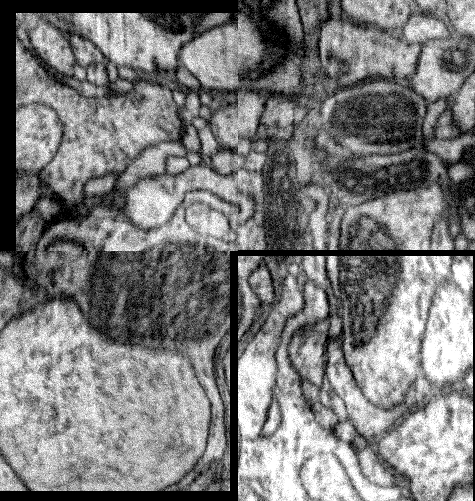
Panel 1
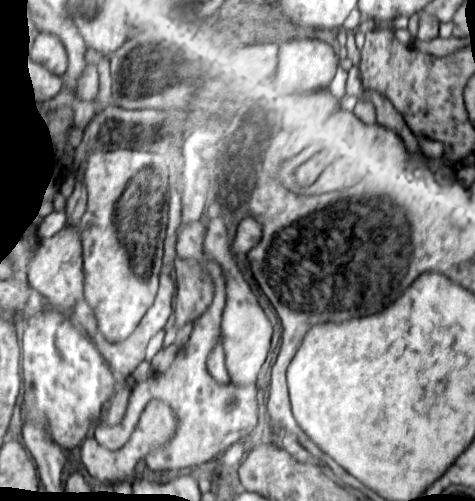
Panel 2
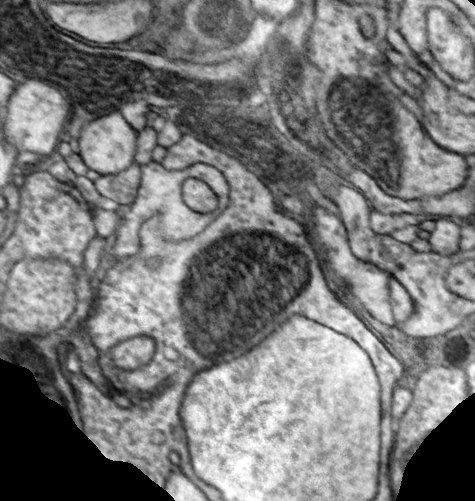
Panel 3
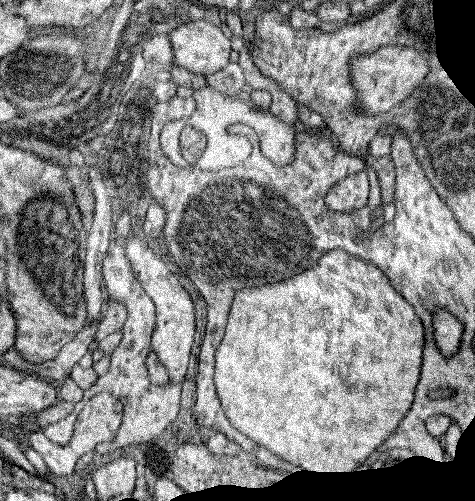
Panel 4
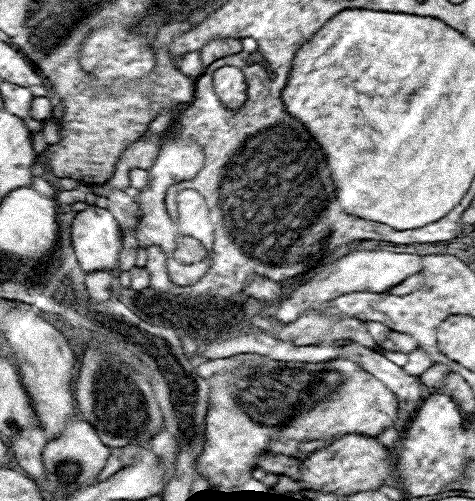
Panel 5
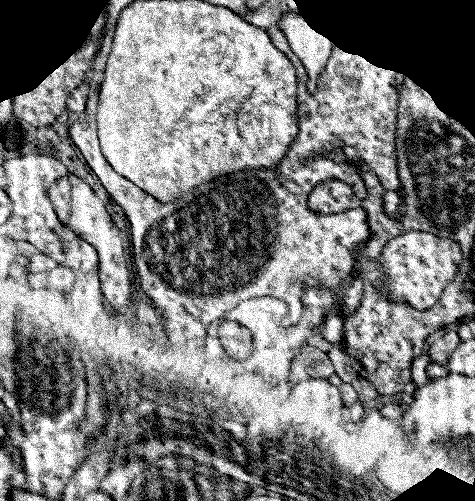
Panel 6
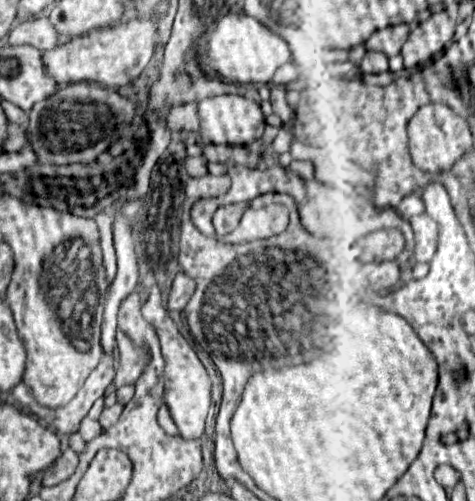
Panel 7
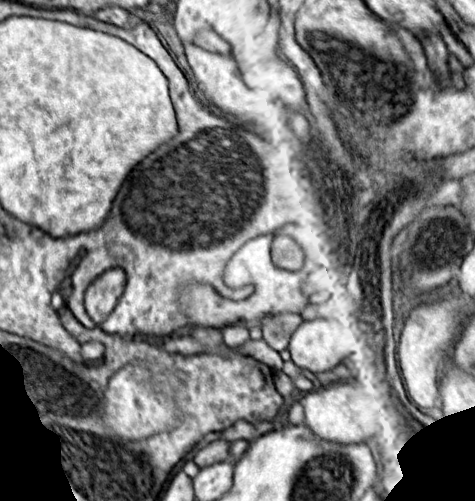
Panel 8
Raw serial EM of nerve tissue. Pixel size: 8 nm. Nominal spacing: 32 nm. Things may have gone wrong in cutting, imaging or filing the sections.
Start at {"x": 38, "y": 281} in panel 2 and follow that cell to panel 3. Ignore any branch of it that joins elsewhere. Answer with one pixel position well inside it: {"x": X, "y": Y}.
{"x": 459, "y": 125}

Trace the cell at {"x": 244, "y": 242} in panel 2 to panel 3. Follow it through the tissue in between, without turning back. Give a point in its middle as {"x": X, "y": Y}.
{"x": 293, "y": 204}

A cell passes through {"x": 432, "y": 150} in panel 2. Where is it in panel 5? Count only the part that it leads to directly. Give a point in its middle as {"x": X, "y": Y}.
{"x": 160, "y": 125}

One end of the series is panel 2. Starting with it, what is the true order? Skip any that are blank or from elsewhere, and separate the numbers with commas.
2, 1, 7, 5, 4, 8, 6, 3

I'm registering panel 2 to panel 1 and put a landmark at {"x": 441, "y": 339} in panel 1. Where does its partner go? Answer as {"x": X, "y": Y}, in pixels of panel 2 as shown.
{"x": 67, "y": 274}

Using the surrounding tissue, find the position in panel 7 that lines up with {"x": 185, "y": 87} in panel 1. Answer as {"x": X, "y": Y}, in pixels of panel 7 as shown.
{"x": 284, "y": 85}

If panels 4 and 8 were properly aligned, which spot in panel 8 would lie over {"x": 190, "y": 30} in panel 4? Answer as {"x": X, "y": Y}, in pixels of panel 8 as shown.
{"x": 337, "y": 352}

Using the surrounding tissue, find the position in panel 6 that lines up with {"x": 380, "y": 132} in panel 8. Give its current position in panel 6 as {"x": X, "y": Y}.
{"x": 86, "y": 394}

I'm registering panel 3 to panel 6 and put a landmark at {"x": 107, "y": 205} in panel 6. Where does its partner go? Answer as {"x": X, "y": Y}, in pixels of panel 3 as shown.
{"x": 350, "y": 301}

